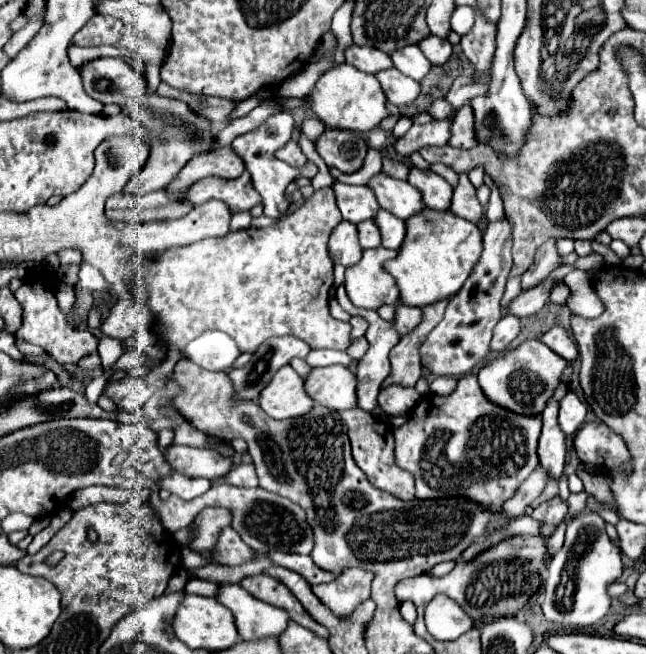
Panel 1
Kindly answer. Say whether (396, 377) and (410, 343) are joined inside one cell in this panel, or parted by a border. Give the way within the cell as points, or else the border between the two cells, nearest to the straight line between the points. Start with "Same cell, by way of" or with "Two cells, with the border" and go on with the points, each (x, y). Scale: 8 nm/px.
Same cell, by way of (402, 360)

